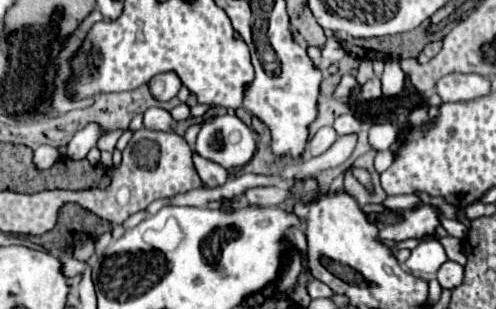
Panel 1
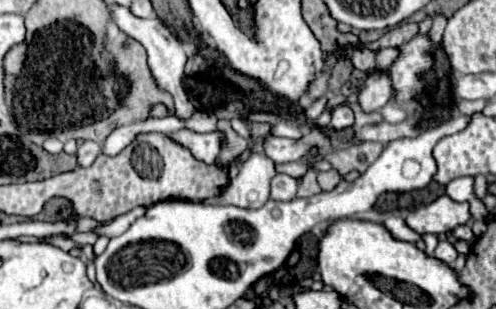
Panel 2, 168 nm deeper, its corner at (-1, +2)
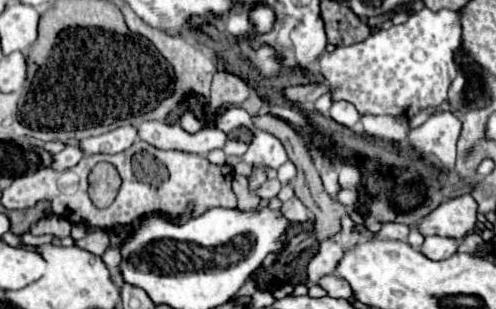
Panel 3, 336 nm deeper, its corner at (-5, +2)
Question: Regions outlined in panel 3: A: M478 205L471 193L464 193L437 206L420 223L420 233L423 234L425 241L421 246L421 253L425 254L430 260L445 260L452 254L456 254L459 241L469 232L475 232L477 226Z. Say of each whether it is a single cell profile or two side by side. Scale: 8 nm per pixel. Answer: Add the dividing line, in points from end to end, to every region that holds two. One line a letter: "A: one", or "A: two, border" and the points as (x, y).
A: two, border (424, 236), (430, 234), (442, 235), (453, 237), (458, 241)

